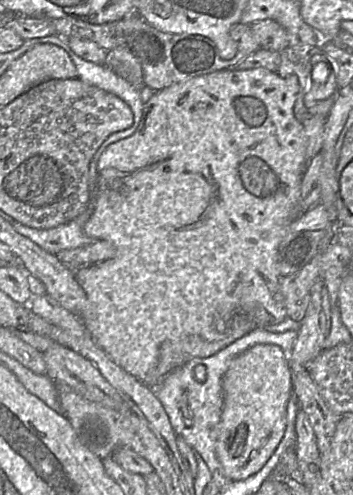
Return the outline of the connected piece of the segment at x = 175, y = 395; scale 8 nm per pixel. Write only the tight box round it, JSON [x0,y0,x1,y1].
[156,328,298,476]

